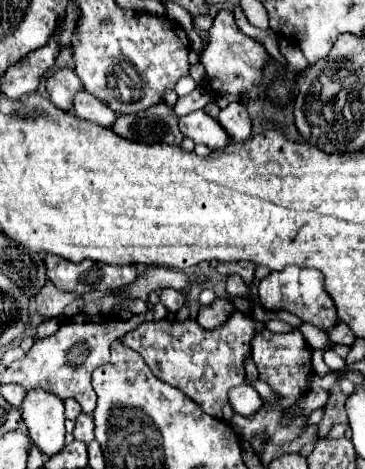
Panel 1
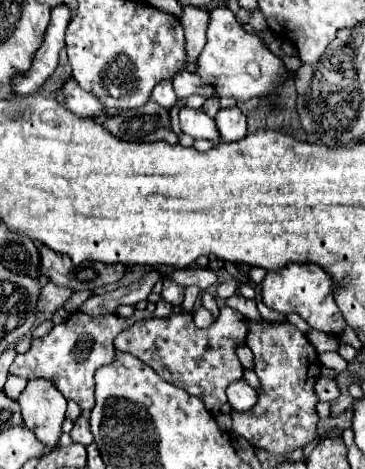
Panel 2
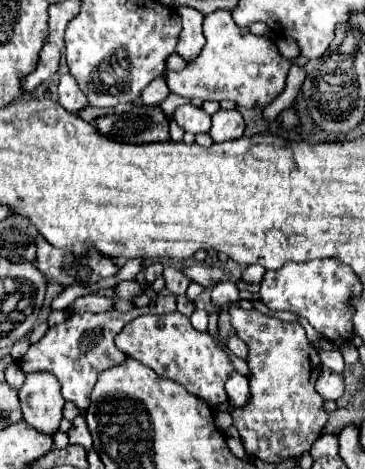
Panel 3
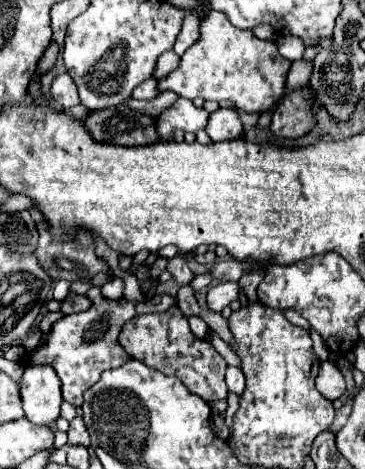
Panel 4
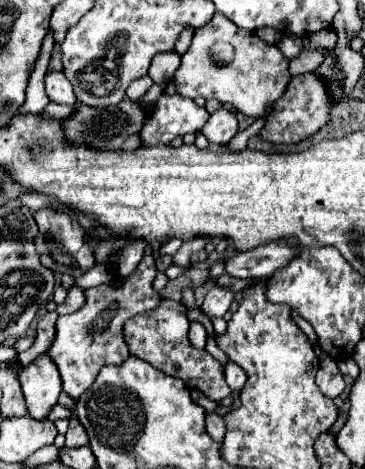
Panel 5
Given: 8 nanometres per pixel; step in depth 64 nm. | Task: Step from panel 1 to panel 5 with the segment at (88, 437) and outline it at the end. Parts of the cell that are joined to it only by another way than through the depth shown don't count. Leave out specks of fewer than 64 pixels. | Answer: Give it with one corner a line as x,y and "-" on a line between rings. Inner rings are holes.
70,416
70,428
66,432
66,446
76,448
76,446
86,446
88,444
88,434
80,420
76,416

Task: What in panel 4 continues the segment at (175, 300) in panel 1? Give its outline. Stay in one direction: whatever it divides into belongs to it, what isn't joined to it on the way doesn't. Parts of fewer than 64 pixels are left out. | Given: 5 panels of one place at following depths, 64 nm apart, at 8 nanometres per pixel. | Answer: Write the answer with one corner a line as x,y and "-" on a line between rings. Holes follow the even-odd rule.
176,254
176,256
168,262
168,270
172,272
174,280
176,280
180,286
190,284
192,278
194,278
194,274
192,274
192,270
190,270
190,266
188,266
188,254
184,254
184,256

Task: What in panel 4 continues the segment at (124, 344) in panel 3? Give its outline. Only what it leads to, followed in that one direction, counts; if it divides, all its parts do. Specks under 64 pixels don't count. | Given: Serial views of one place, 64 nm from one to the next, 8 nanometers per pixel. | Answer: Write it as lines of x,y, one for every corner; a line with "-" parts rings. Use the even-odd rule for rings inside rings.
172,306
166,312
134,316
128,320
128,324
124,324
120,332
120,344
128,356
142,360
146,366
164,372
166,376
178,376
184,386
202,400
224,400
228,396
228,388
224,384
224,372
228,364
208,342
196,340
192,336
188,323
187,317
180,314
178,306

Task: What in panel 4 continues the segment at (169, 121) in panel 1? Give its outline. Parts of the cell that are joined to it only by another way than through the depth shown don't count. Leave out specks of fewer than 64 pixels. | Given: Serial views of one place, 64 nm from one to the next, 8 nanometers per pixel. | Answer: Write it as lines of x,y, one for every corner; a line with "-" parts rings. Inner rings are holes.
126,104
116,108
90,110
84,128
96,142
118,144
118,146
146,146
158,140
156,118
136,112

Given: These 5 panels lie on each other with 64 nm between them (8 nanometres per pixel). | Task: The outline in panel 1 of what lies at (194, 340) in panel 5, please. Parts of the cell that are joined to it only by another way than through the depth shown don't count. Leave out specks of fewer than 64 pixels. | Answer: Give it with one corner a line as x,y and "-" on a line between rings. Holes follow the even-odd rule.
218,298
218,300
214,300
212,306
202,306
202,308
200,308
200,312
198,312
198,316
196,316
196,322
198,322
202,328
212,330
212,328
220,326
220,324
230,316
232,310
234,310
234,306
232,306
230,300
220,300
220,298

